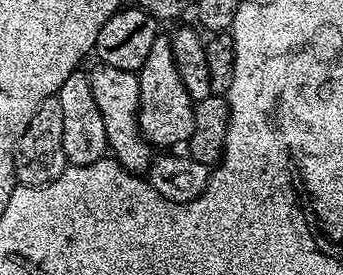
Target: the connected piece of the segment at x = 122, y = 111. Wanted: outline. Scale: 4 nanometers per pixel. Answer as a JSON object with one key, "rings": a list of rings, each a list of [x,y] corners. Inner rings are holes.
{"rings":[[[98,63],[96,67],[97,69],[89,72],[89,81],[95,94],[95,102],[99,102],[99,110],[105,119],[112,155],[124,166],[126,172],[148,173],[155,159],[155,152],[149,141],[141,135],[141,127],[137,124],[137,111],[141,106],[137,73],[115,70],[115,66],[102,63]]]}

